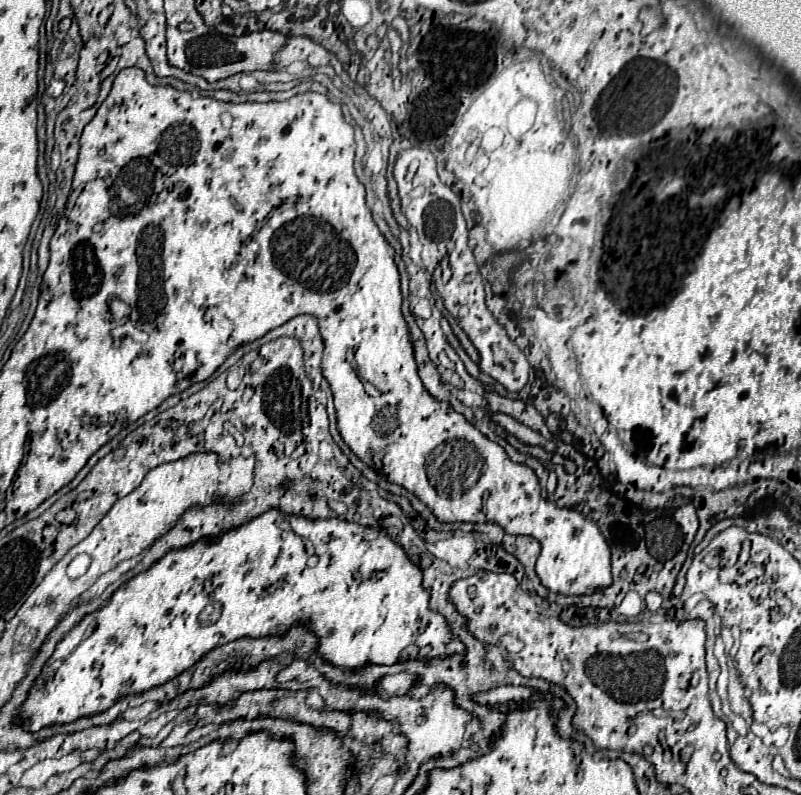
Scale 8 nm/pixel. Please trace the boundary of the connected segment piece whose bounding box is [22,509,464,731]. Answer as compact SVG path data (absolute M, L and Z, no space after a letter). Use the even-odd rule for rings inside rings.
M270 509L264 515L260 515L254 521L250 521L248 525L222 535L212 545L204 543L204 541L198 541L198 543L194 543L188 549L178 549L178 551L166 553L148 571L140 573L138 577L130 579L124 587L120 587L100 611L96 611L92 615L86 615L80 621L80 625L76 625L56 645L56 651L54 651L52 659L46 663L44 671L40 673L40 679L36 679L36 685L30 691L28 701L22 705L22 717L28 723L28 729L36 731L36 729L42 729L44 725L50 725L50 723L70 723L70 721L74 721L74 719L78 719L82 715L100 713L100 711L108 709L122 695L142 693L142 691L148 691L152 687L158 687L158 685L170 681L172 677L180 675L184 669L194 665L204 653L208 653L210 649L214 649L218 645L224 645L224 643L240 639L240 637L264 637L264 635L284 633L294 621L310 621L310 629L320 637L320 655L326 661L330 661L330 663L334 663L338 667L348 667L348 669L362 667L366 661L390 665L390 663L396 663L400 659L416 659L416 657L430 659L430 657L446 657L446 655L452 655L452 653L464 653L464 645L458 639L452 637L444 617L440 613L430 611L430 607L428 607L428 591L424 591L420 587L420 583L422 583L420 569L410 563L410 559L406 557L404 549L400 545L396 545L388 535L384 535L382 529L362 527L358 523L348 523L348 521L342 521L342 519L318 519L318 521L312 521L312 519L306 519L306 517L282 515L280 511ZM210 599L220 603L224 609L222 609L222 615L220 615L218 623L202 625L198 621L198 615L210 603Z

